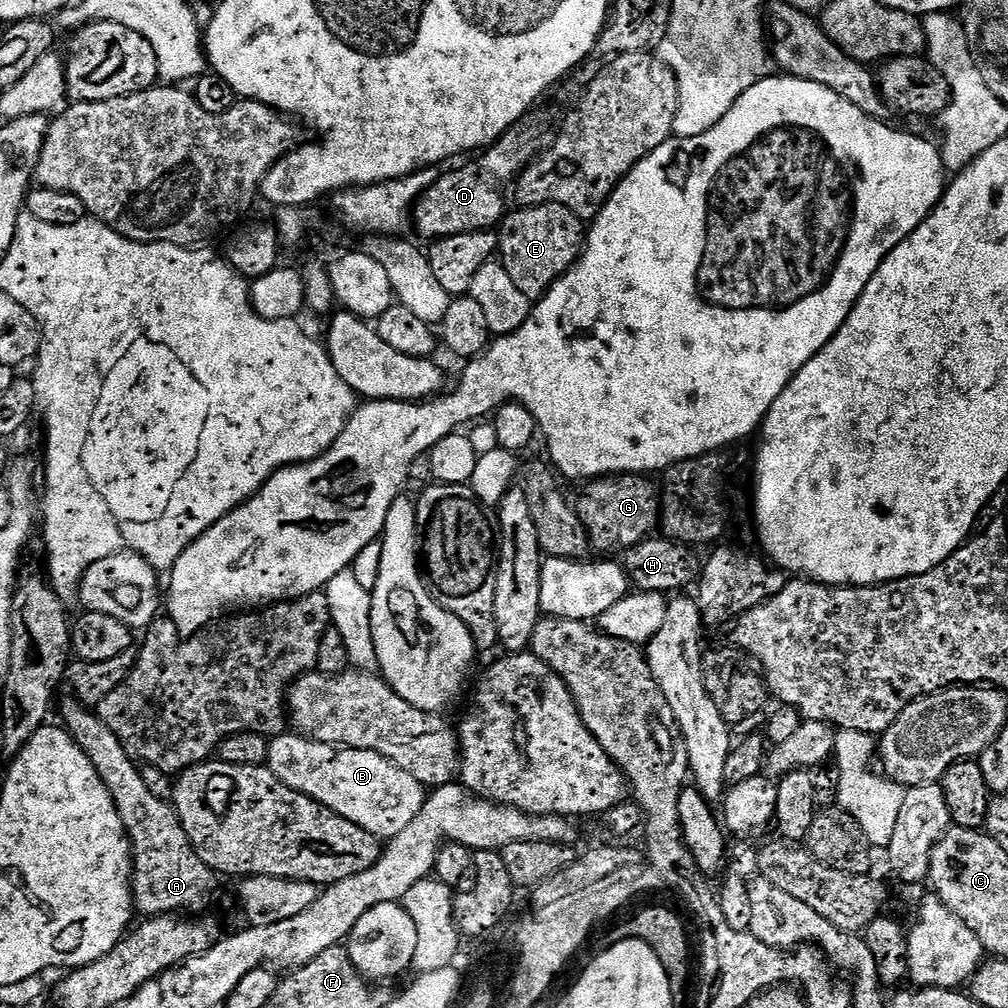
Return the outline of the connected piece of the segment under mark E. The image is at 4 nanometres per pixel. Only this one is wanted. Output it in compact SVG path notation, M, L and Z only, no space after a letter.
M539 204L533 208L517 207L509 211L498 225L498 260L503 264L506 274L510 274L514 286L526 294L529 302L535 302L552 289L552 284L560 280L568 269L580 259L586 244L586 224L574 215L566 206L557 204Z

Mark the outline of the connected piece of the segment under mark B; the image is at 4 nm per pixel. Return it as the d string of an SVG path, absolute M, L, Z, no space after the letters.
M299 734L288 735L271 737L266 767L286 786L314 798L342 818L362 826L362 830L377 838L397 836L422 810L425 785L382 754L374 750L336 748L317 740L305 740Z

